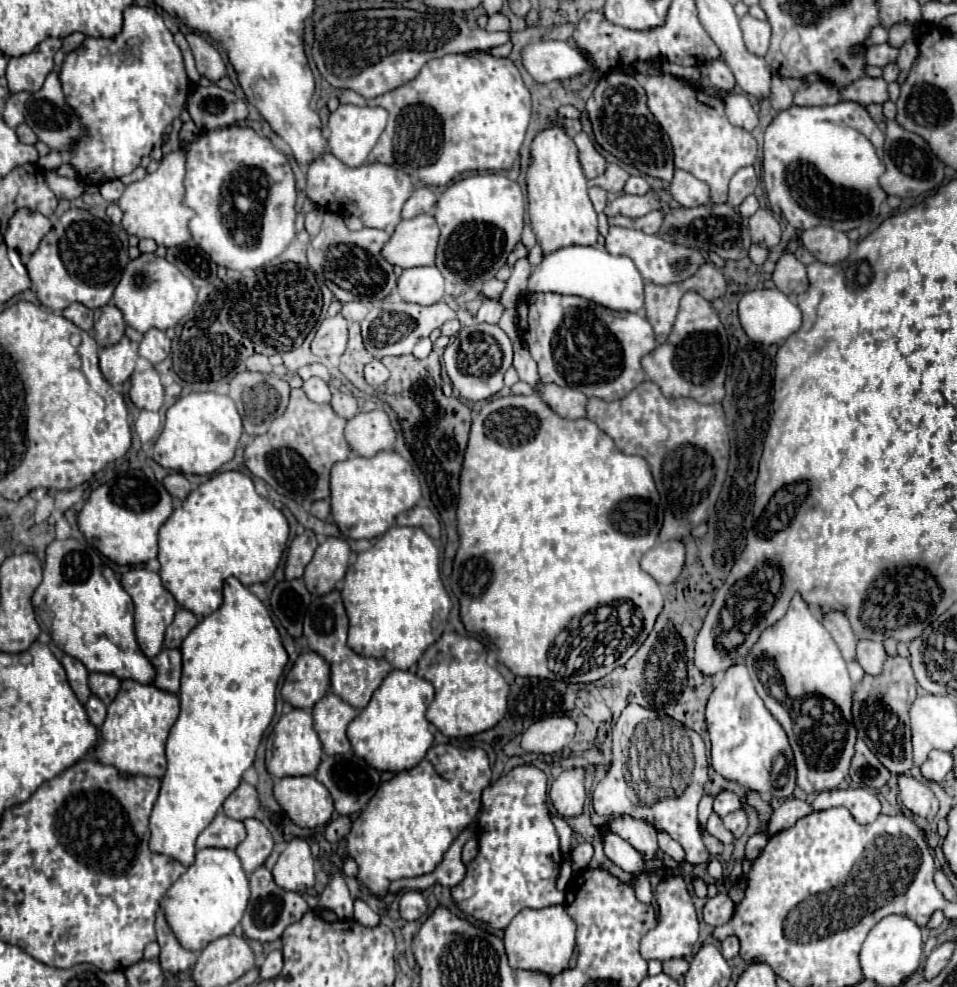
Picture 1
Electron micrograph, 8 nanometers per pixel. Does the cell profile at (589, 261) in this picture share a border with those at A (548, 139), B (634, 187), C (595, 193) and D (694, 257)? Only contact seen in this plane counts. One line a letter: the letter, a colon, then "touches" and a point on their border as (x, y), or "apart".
A: touches (570, 245)
B: apart
C: apart
D: touches (630, 259)

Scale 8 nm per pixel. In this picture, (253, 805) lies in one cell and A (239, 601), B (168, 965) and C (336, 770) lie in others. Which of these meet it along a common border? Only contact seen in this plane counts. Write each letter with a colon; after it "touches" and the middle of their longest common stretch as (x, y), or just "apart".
A: touches (230, 795)
B: apart
C: apart

